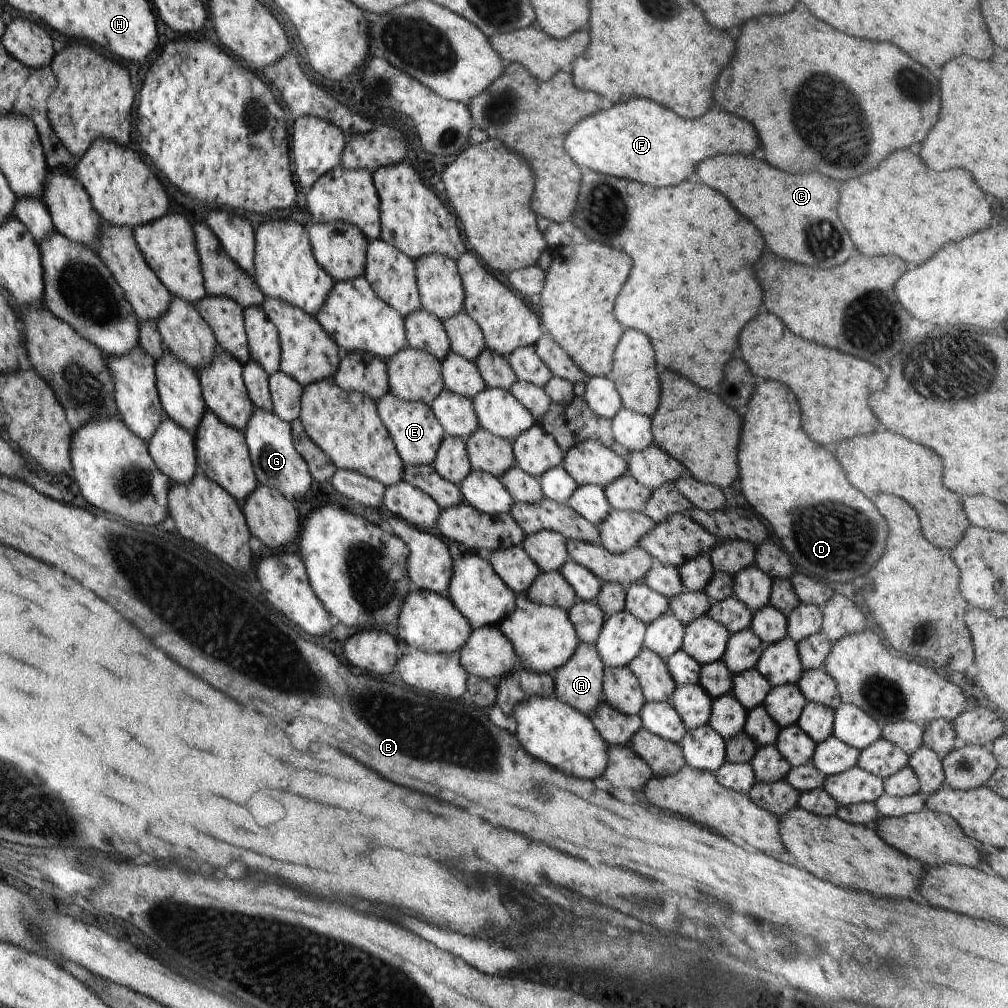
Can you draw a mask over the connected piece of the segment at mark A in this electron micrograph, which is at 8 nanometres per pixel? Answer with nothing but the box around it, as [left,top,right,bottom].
[553,643,604,716]

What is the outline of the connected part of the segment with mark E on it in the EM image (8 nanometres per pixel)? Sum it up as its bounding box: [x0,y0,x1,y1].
[375,390,446,466]

